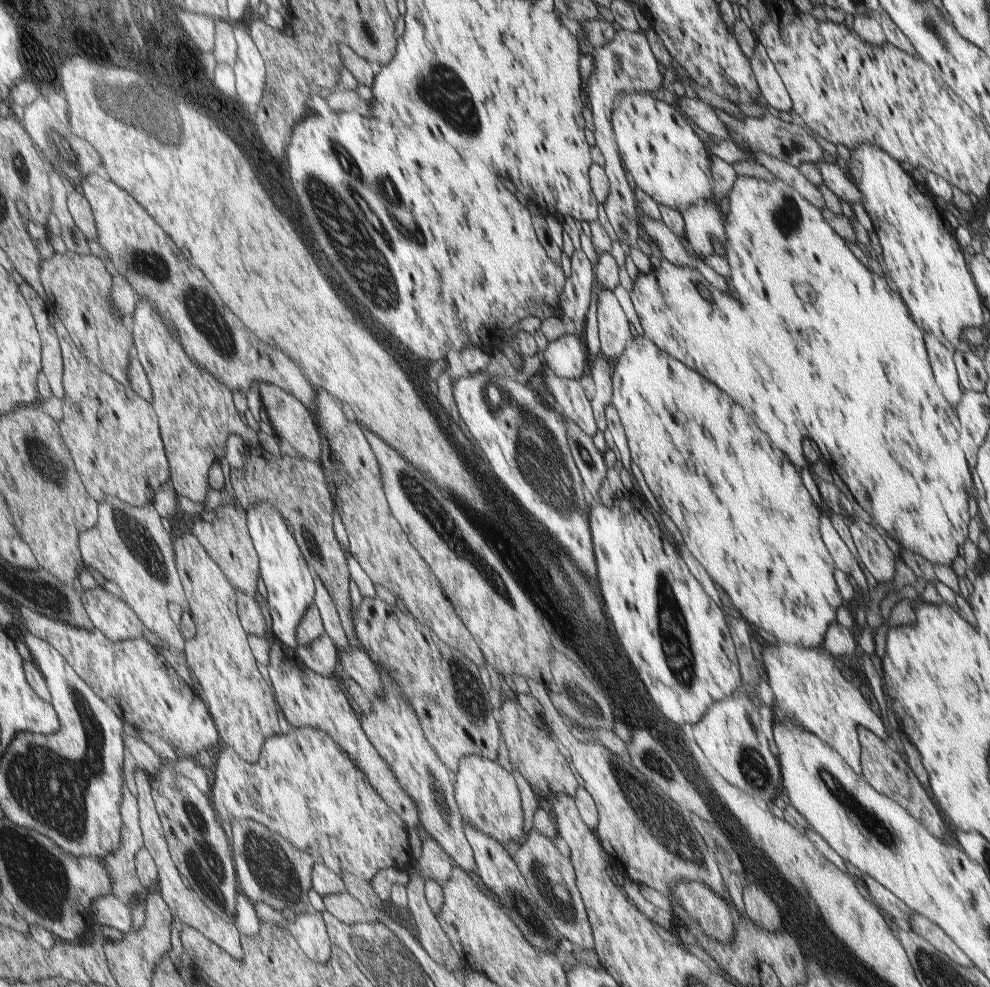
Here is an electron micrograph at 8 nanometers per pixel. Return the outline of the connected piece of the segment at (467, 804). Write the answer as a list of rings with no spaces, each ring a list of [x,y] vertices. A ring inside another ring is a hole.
[[[464,756],[458,764],[457,800],[463,820],[488,834],[492,840],[502,845],[516,840],[522,843],[527,839],[518,784],[500,763],[481,756]]]

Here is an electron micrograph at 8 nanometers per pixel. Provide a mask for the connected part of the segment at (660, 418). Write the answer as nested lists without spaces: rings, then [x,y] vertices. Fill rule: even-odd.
[[[638,335],[634,344],[628,346],[622,356],[618,357],[614,364],[614,372],[611,379],[613,393],[611,404],[618,411],[620,420],[624,426],[631,460],[640,468],[642,476],[647,482],[652,494],[660,502],[660,508],[672,518],[672,522],[682,532],[684,544],[692,552],[696,560],[702,560],[706,564],[706,572],[710,572],[712,580],[718,580],[722,584],[722,590],[730,596],[730,600],[738,606],[738,612],[748,624],[762,628],[780,642],[791,645],[802,645],[804,648],[818,648],[824,644],[824,638],[830,625],[834,624],[836,608],[842,604],[842,596],[838,592],[838,586],[834,582],[834,562],[826,550],[826,545],[820,538],[820,522],[818,522],[818,508],[814,500],[810,498],[798,470],[788,462],[788,458],[772,446],[770,438],[760,430],[756,420],[752,420],[750,414],[746,414],[726,392],[722,392],[716,384],[708,382],[701,373],[682,364],[677,357],[670,356],[665,349],[658,348],[653,341],[645,336]]]

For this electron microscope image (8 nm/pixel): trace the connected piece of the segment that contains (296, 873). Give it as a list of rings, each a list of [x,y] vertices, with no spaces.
[[[241,820],[231,824],[233,850],[242,892],[253,901],[264,902],[276,910],[293,910],[308,914],[312,910],[310,890],[314,887],[315,858],[296,848],[289,839],[257,820]]]

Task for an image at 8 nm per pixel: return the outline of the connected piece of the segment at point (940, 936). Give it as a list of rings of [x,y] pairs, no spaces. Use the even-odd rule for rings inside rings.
[[[915,913],[909,917],[909,926],[918,936],[923,936],[934,949],[938,949],[942,954],[949,956],[950,960],[957,961],[959,965],[970,967],[973,962],[956,946],[956,943],[937,924],[930,922],[925,916]]]

